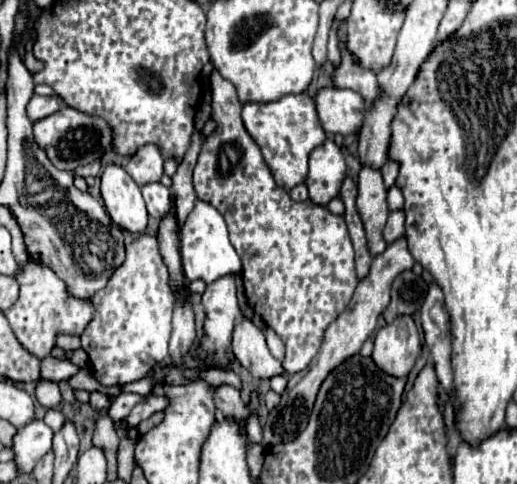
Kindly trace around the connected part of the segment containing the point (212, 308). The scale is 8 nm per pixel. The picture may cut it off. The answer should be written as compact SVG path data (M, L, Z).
M222 276L216 282L206 286L202 294L202 304L206 310L206 324L204 324L204 340L198 348L200 354L214 354L216 362L228 362L232 328L240 318L238 298L236 298L236 284L234 276Z

